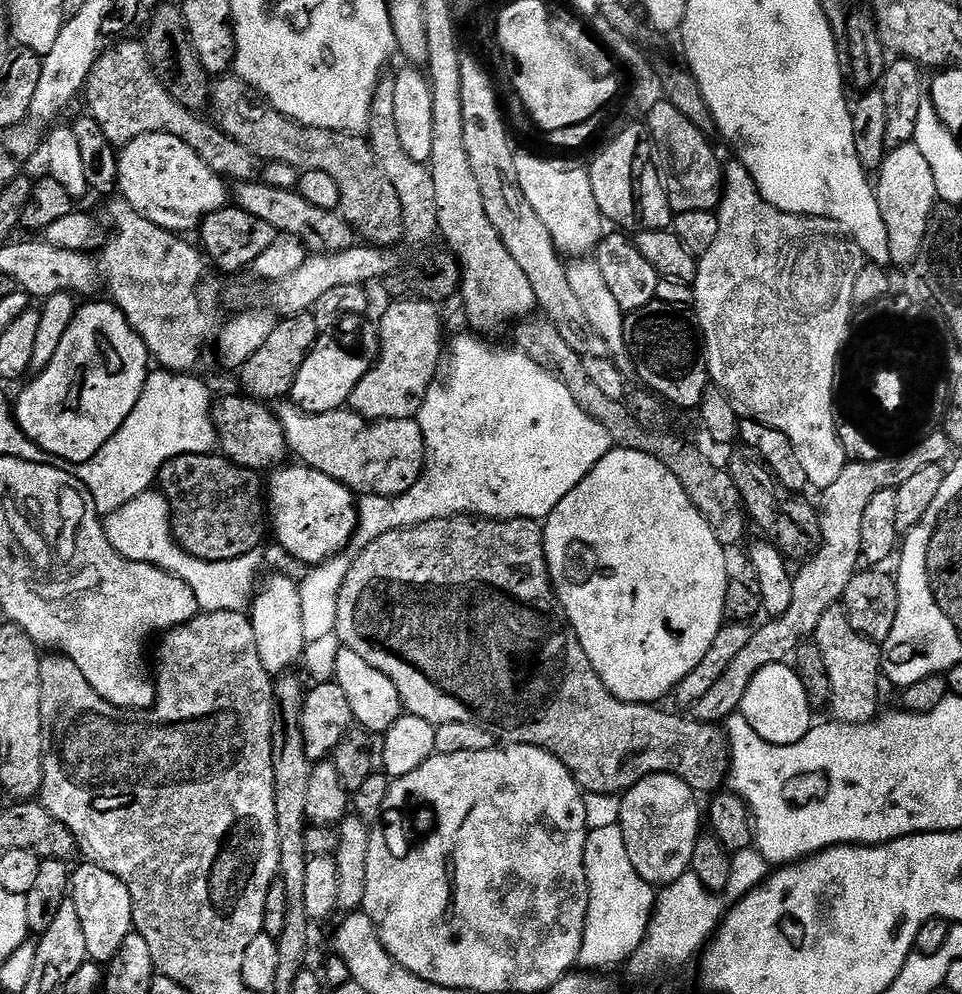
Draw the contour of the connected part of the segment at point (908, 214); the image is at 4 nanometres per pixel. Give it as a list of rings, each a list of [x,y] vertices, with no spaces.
[[[915,142],[900,145],[884,157],[884,165],[878,170],[880,181],[875,181],[878,210],[882,210],[882,222],[886,222],[886,234],[890,238],[890,258],[892,264],[911,265],[920,253],[922,242],[932,221],[932,211],[938,206],[934,173],[922,150]]]

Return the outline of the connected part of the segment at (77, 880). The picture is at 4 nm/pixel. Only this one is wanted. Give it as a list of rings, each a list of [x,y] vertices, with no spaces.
[[[81,863],[81,868],[71,873],[70,898],[78,906],[78,919],[86,937],[86,950],[89,961],[101,966],[118,954],[126,934],[134,931],[132,923],[132,899],[130,890],[110,870],[102,870],[97,864]]]

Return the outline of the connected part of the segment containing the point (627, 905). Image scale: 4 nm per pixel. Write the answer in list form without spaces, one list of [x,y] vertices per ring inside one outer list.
[[[589,792],[584,805],[591,830],[583,855],[588,894],[586,930],[578,964],[584,970],[604,970],[600,968],[616,968],[619,964],[621,967],[638,950],[652,917],[656,890],[642,879],[630,861],[625,836],[618,825],[619,799],[615,795]]]

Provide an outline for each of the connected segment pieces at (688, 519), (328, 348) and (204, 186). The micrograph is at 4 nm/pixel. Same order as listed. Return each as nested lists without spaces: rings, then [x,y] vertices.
[[[613,447],[612,451],[607,452],[590,470],[590,474],[586,474],[586,478],[582,478],[582,482],[578,482],[578,486],[574,486],[574,490],[570,490],[570,494],[566,494],[562,502],[558,502],[556,509],[548,515],[547,520],[543,521],[542,527],[544,553],[548,563],[548,573],[552,575],[552,586],[598,678],[602,678],[604,685],[619,700],[635,704],[660,702],[667,692],[669,695],[675,690],[678,682],[682,682],[682,678],[686,678],[690,670],[694,670],[694,666],[698,666],[698,662],[702,662],[702,658],[706,658],[706,650],[710,650],[710,642],[718,638],[718,630],[726,623],[724,607],[730,581],[730,568],[728,572],[728,560],[724,557],[725,545],[718,542],[706,518],[690,502],[686,490],[682,490],[678,478],[674,478],[674,474],[670,474],[670,470],[666,470],[666,466],[662,466],[662,462],[658,462],[650,454],[633,448]]]
[[[322,334],[316,339],[316,345],[306,354],[306,362],[302,362],[302,370],[298,370],[298,378],[294,378],[294,386],[290,393],[291,403],[303,410],[303,412],[313,412],[322,414],[323,412],[336,412],[345,407],[354,394],[354,386],[368,372],[374,363],[374,356],[368,351],[373,351],[374,344],[364,340],[360,344],[364,352],[351,352],[348,348],[343,348],[332,334]]]
[[[142,134],[135,136],[131,142],[119,149],[118,155],[118,192],[122,199],[142,218],[146,218],[154,226],[165,228],[168,232],[188,234],[188,231],[199,229],[200,224],[211,212],[225,207],[230,200],[230,192],[224,189],[225,181],[182,138],[174,138],[174,134]]]

